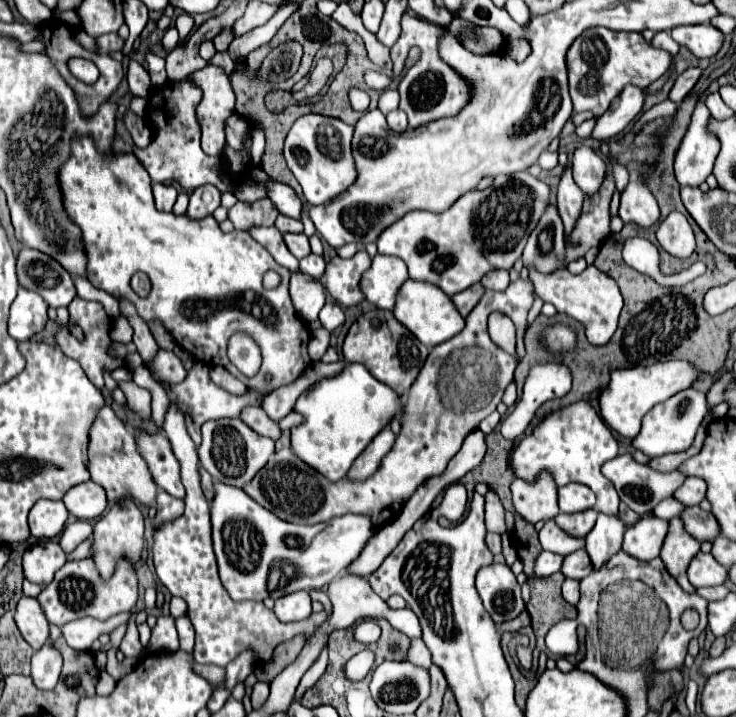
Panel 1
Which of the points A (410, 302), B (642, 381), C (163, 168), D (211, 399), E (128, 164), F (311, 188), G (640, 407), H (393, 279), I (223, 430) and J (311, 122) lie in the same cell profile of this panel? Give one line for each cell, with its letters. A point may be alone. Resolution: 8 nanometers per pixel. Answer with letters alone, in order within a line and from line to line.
A
B G
C
D
E
F J
H
I

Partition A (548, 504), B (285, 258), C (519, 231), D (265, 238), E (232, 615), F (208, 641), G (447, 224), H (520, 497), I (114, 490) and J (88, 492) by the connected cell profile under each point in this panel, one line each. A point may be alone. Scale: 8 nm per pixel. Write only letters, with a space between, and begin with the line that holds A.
A H
B D
C G
E F
I
J

